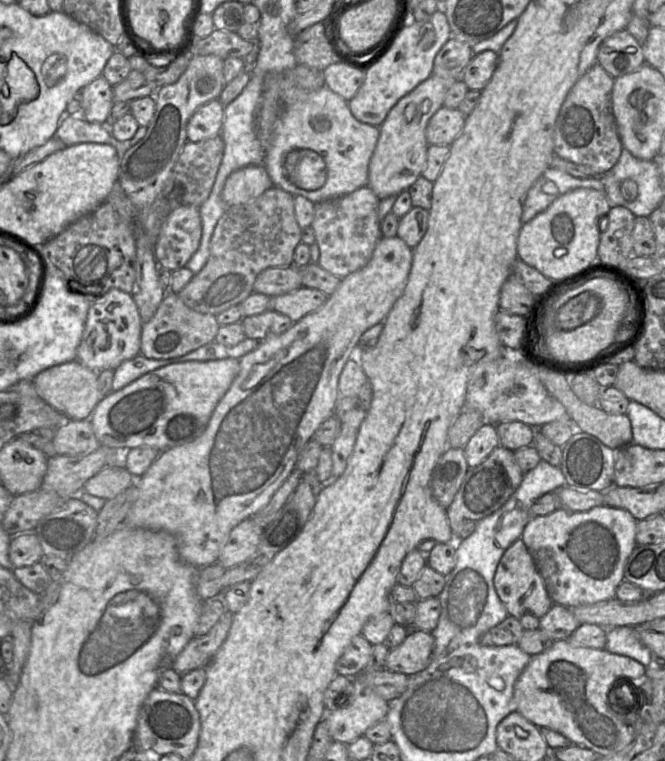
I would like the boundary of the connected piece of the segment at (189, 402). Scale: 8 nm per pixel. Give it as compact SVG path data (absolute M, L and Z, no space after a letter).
M224 358L208 361L184 361L171 363L146 373L118 391L104 396L96 405L90 422L100 446L127 451L149 446L164 451L189 443L199 437L207 427L213 410L229 389L239 372L239 359Z

